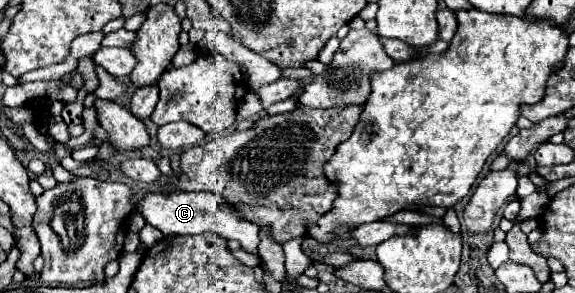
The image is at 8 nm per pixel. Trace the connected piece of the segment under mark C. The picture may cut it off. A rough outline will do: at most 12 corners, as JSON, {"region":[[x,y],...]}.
{"region":[[208,191],[148,193],[132,213],[164,235],[216,231],[258,255],[258,227]]}

